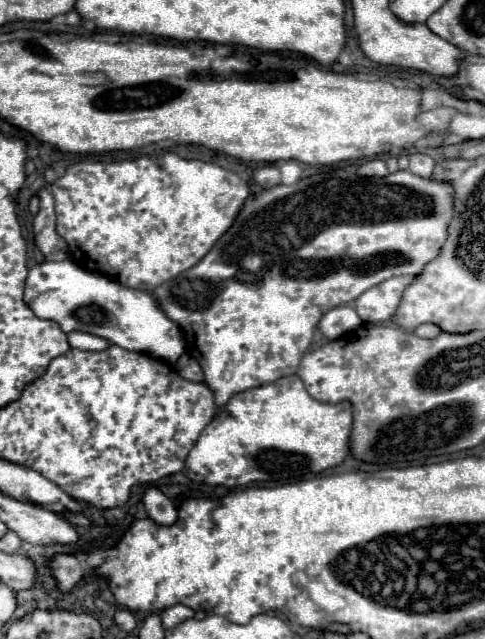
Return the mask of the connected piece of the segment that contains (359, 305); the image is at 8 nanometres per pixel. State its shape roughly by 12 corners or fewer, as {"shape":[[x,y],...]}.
{"shape":[[393,277],[355,301],[365,323],[389,321],[415,277]]}

